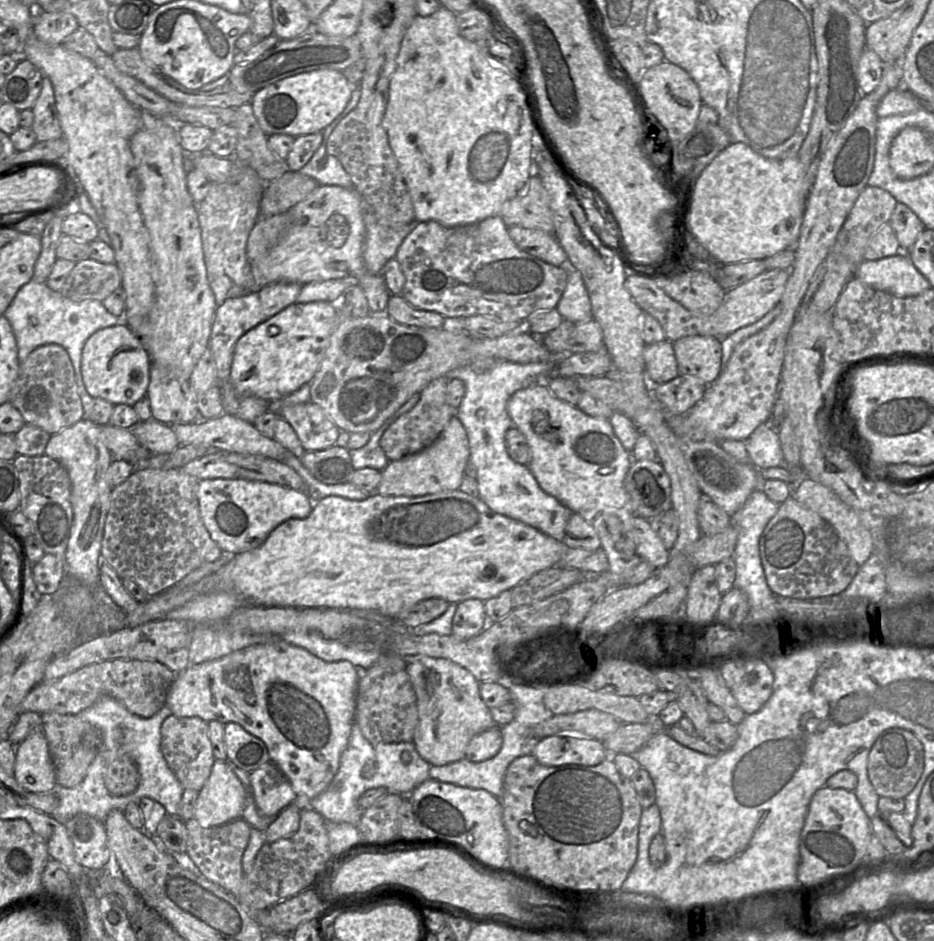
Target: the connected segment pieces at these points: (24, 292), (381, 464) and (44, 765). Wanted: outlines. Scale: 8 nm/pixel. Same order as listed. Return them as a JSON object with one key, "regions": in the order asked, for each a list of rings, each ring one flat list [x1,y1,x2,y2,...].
{"regions":[[[29,281,16,293,9,307,4,312,14,332,17,344,19,365,37,347,45,344,57,344,63,347,72,363,77,392,84,410,84,416,90,413,91,397,84,385,81,374,81,355,86,340,97,330,115,326,122,319,110,314,102,302,73,301,60,291,50,289,46,283]],[[419,393,411,396,385,423,371,434,368,443,360,449,349,450,352,466,354,470,363,468,372,468,383,471,388,465,389,460,380,447,380,439,383,433,393,424,400,416,411,410,419,401]],[[41,730,33,731,15,746,13,776,17,783,32,793,48,793,56,786,56,773,49,747]]]}

